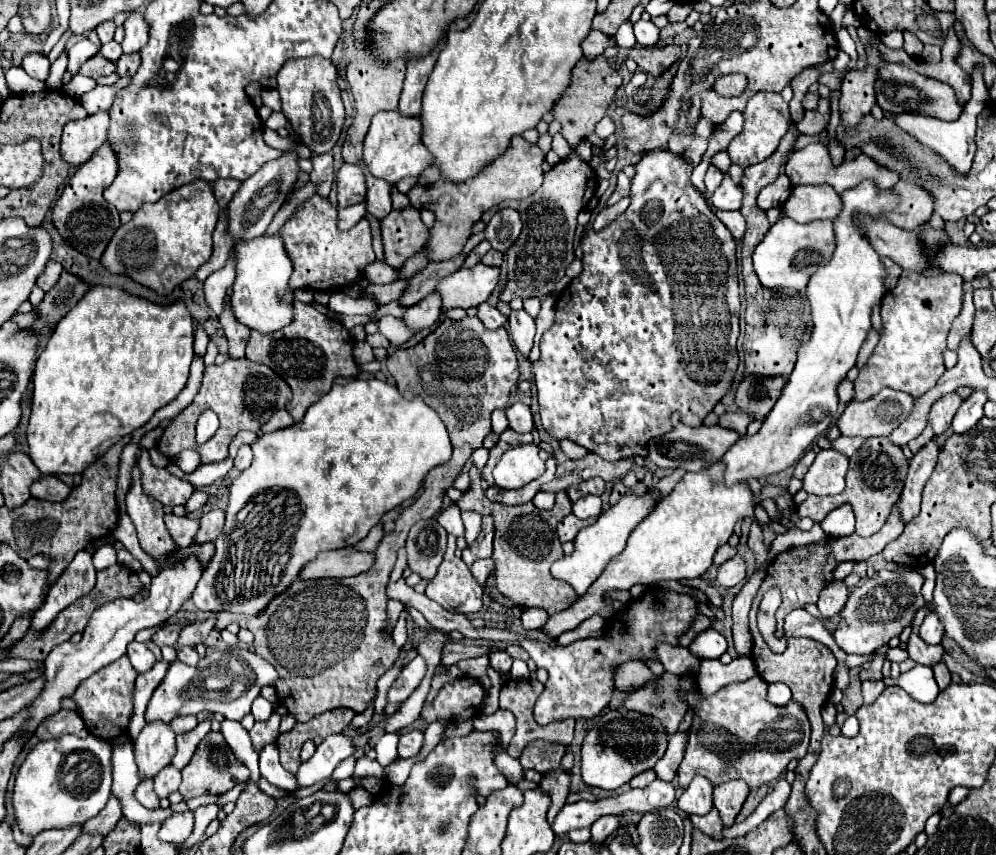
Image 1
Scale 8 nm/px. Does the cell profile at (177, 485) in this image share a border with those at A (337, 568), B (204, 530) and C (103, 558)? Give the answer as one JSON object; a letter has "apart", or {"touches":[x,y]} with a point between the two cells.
{"A":"apart","B":"apart","C":"apart"}

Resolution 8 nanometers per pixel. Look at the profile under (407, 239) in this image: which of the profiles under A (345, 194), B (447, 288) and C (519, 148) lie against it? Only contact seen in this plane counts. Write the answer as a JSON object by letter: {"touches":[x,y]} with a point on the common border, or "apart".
{"A":"apart","B":"apart","C":{"touches":[427,238]}}

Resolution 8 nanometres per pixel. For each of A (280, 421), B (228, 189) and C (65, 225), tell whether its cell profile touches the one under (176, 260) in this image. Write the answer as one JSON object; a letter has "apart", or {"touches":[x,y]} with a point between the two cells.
{"A":"apart","B":{"touches":[215,197]},"C":{"touches":[109,241]}}

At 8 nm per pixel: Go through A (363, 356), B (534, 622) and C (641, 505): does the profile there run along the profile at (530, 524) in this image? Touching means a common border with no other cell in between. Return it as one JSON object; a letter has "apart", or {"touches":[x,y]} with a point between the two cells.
{"A":"apart","B":{"touches":[539,608]},"C":{"touches":[562,580]}}

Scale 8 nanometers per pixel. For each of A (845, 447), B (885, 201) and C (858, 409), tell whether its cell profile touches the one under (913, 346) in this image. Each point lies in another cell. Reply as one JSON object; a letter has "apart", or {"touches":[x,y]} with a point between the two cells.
{"A":"apart","B":{"touches":[882,298]},"C":{"touches":[884,388]}}

